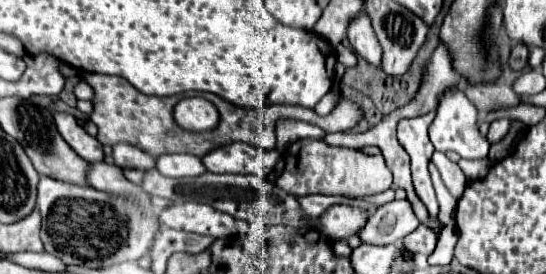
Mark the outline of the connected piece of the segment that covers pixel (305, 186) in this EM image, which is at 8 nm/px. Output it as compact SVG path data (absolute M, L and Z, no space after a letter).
M302 139L288 147L284 155L284 171L276 179L276 185L288 191L294 197L306 195L338 195L360 199L368 195L382 193L392 187L390 169L384 163L384 157L370 157L360 153L358 149L348 147L330 147L316 139Z

